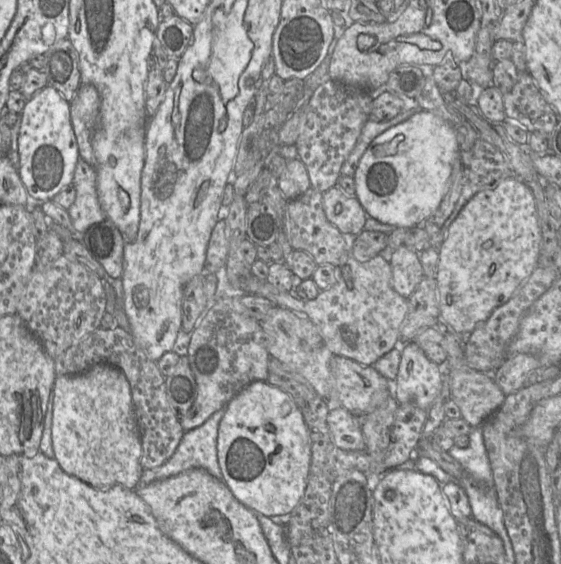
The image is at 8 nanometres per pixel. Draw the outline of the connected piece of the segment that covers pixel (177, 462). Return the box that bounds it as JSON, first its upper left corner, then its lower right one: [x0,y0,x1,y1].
[137,408,225,487]

